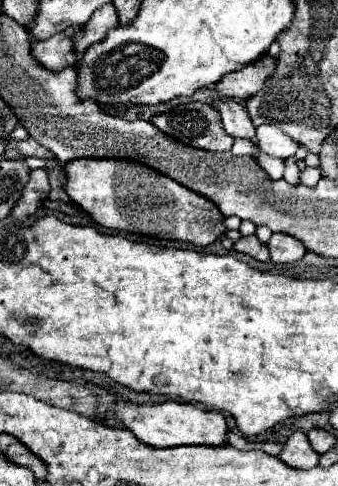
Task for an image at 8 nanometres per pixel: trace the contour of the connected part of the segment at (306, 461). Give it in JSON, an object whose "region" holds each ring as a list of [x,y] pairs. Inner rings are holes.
{"region":[[[295,431],[287,439],[279,459],[293,469],[313,469],[319,465],[319,455],[313,453],[313,447],[309,445],[309,439],[303,431]]]}

